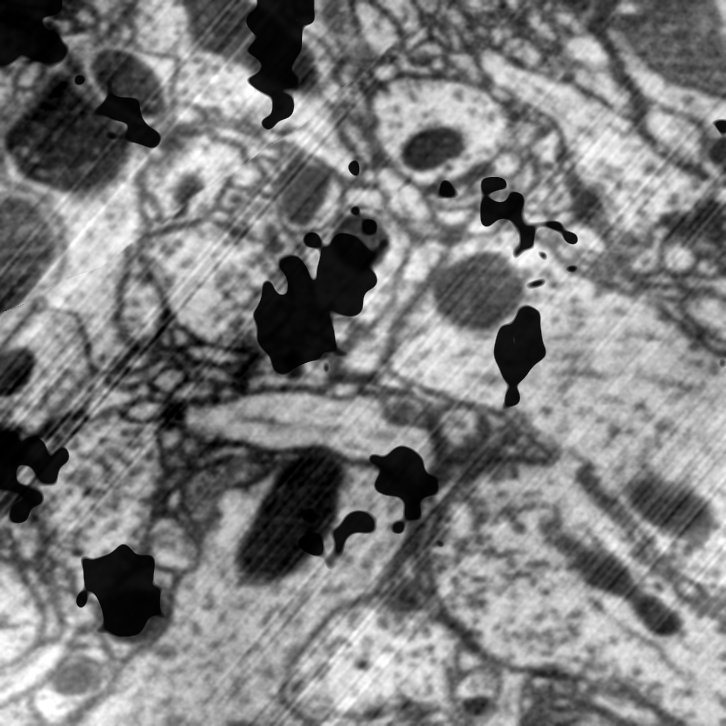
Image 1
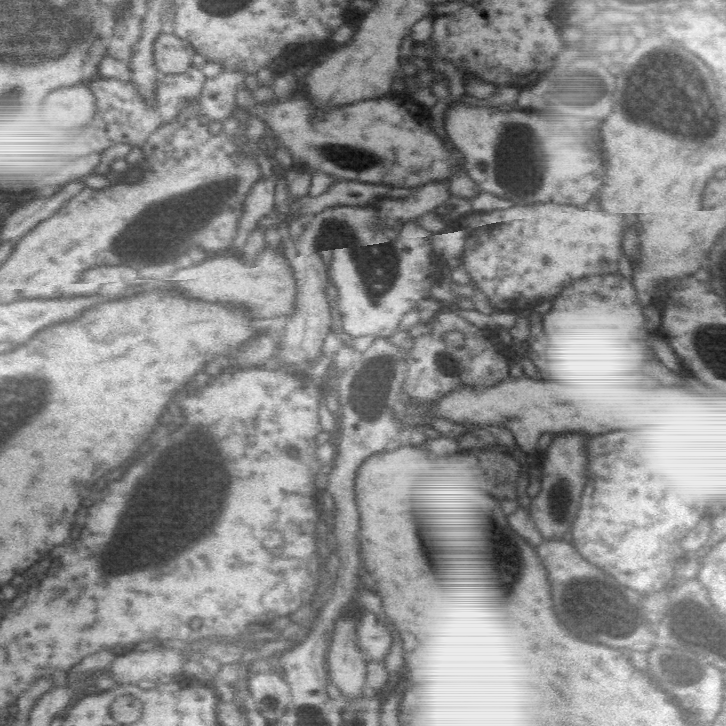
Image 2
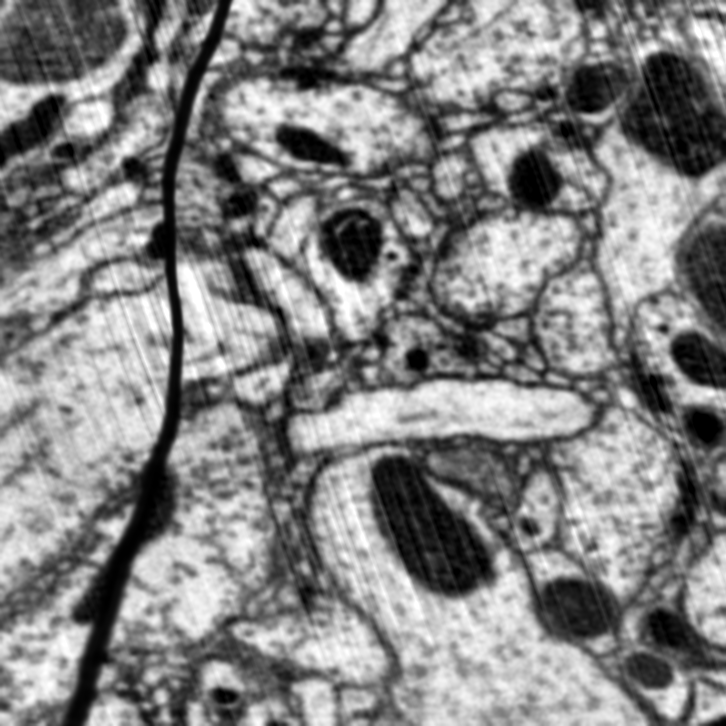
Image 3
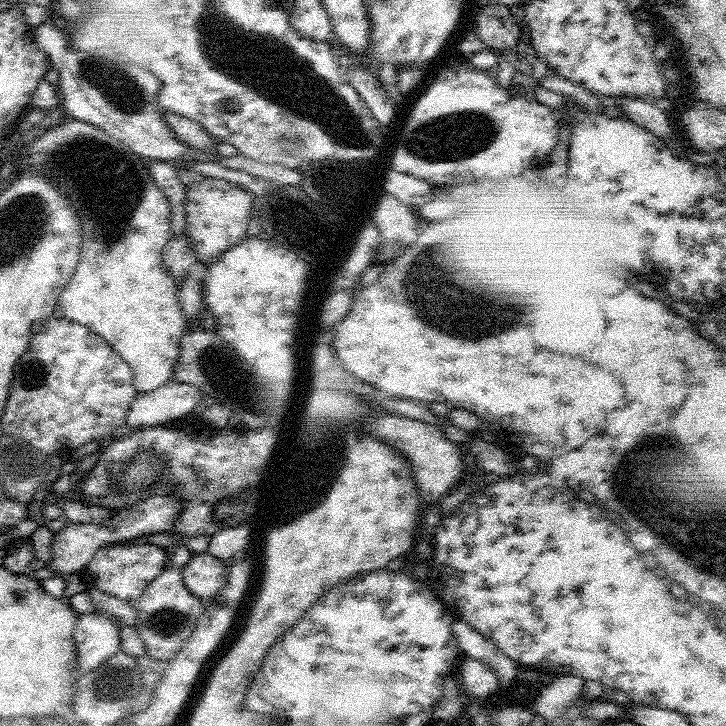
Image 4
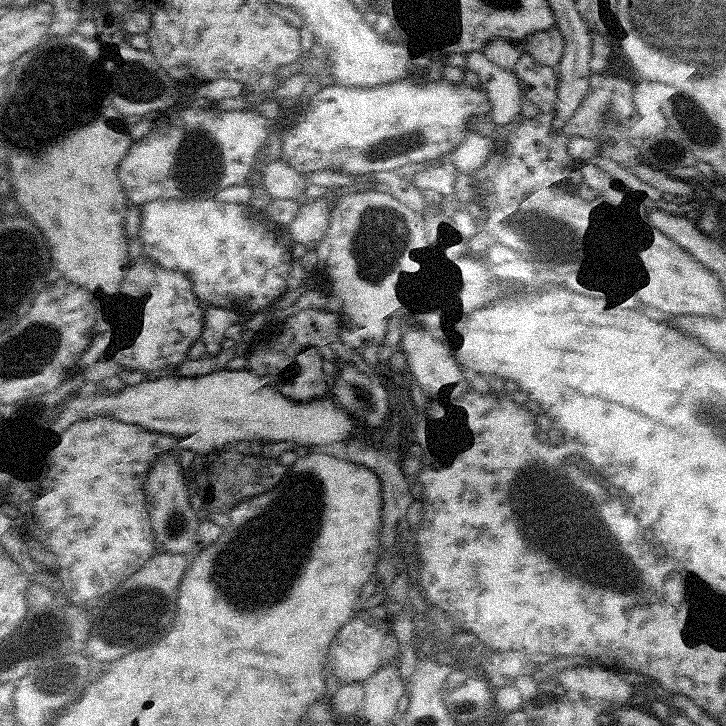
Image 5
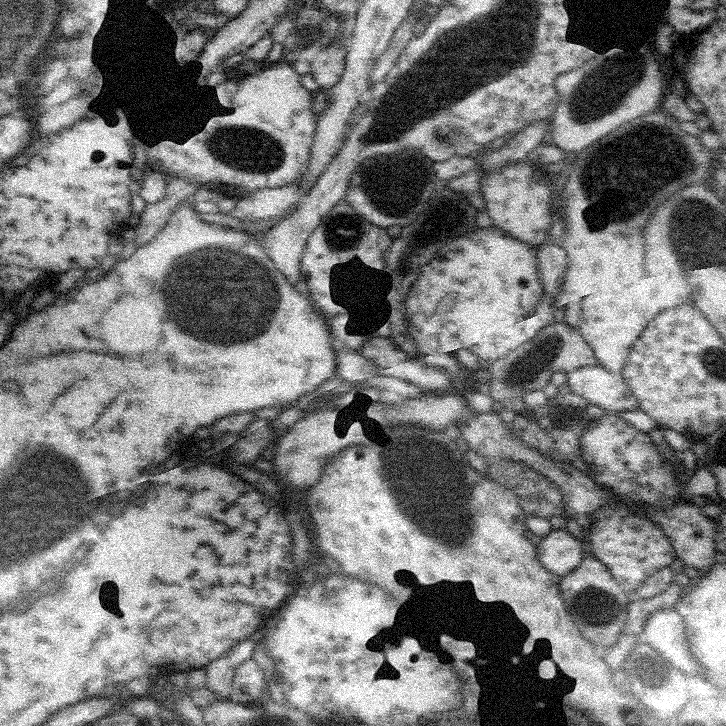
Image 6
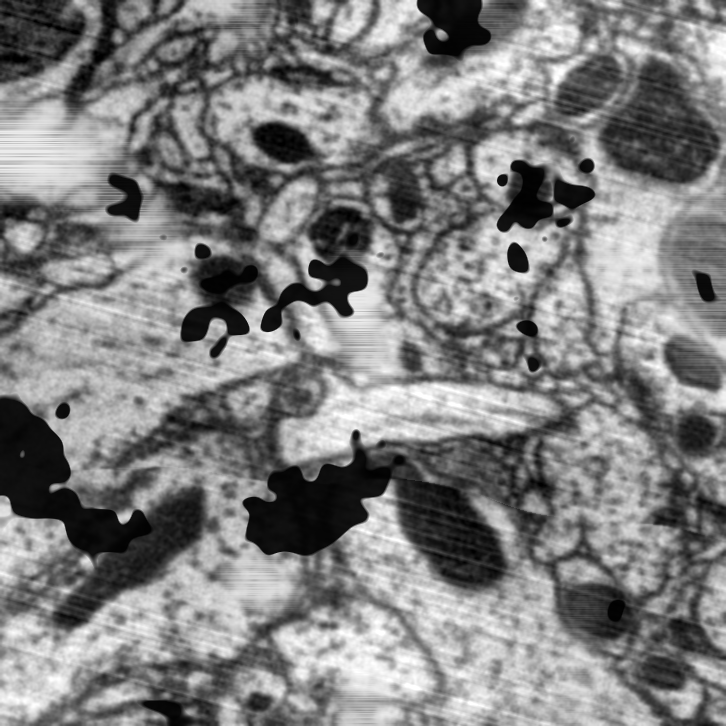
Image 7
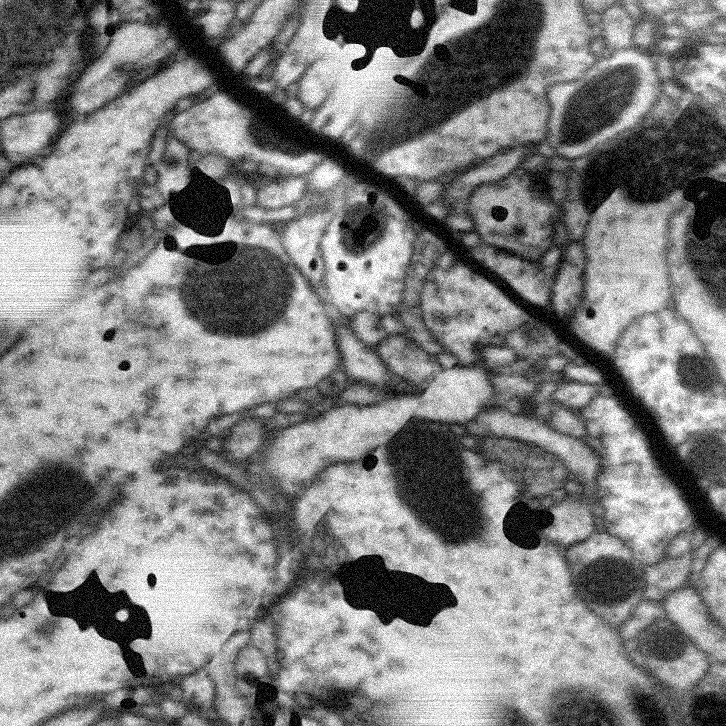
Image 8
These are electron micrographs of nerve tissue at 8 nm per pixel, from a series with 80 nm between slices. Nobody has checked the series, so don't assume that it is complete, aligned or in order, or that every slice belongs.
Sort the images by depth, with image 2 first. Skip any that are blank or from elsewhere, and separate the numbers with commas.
2, 5, 3, 7, 1, 8, 6, 4

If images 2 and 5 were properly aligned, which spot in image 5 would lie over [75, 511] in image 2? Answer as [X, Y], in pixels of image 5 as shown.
[656, 520]

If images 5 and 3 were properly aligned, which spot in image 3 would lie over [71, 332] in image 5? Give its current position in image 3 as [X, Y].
[660, 338]

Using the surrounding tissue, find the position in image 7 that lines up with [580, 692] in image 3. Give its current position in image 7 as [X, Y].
[600, 695]

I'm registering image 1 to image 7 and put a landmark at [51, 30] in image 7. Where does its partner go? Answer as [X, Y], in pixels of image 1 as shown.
[649, 38]

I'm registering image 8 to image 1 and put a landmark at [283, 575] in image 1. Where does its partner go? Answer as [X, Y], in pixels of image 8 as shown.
[449, 549]

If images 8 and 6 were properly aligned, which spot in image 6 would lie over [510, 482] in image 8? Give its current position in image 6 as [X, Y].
[506, 498]

